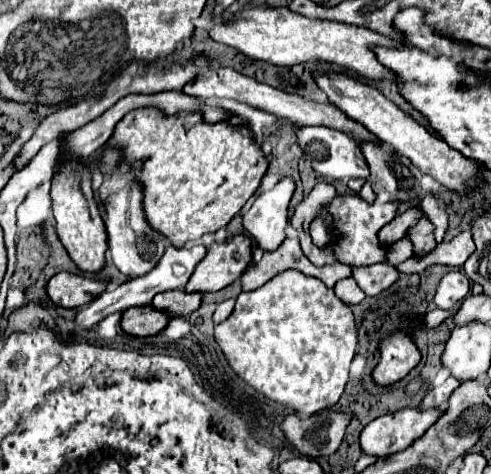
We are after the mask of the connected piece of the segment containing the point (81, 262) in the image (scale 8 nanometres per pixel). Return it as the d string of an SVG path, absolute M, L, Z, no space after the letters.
M85 162L81 164L63 164L51 186L51 200L53 200L53 214L57 220L57 234L63 246L67 248L71 260L83 272L101 272L105 268L105 250L107 250L107 232L105 224L97 212L97 204L93 200L91 190L91 172L87 170Z

